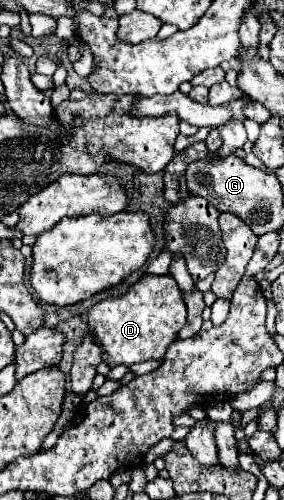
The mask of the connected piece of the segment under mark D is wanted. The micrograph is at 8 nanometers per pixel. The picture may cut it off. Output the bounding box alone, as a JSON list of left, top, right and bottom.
[88,275,186,367]

